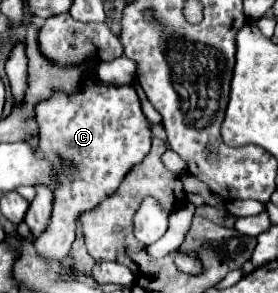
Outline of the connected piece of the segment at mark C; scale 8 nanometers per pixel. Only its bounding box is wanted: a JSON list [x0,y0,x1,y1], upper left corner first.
[34,79,152,261]

